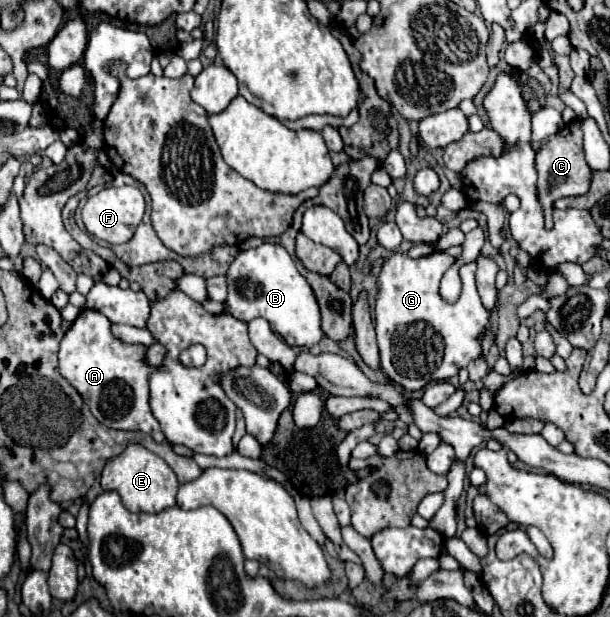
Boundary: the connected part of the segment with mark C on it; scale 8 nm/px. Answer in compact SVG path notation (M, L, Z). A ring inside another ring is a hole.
M573 121L569 125L565 125L557 135L553 135L545 147L537 153L535 157L535 169L537 169L537 195L539 195L539 203L545 215L545 227L551 229L553 227L553 203L559 197L565 195L583 195L589 189L589 181L591 181L591 169L587 167L585 161L585 153L583 153L583 133L579 129L579 121Z

